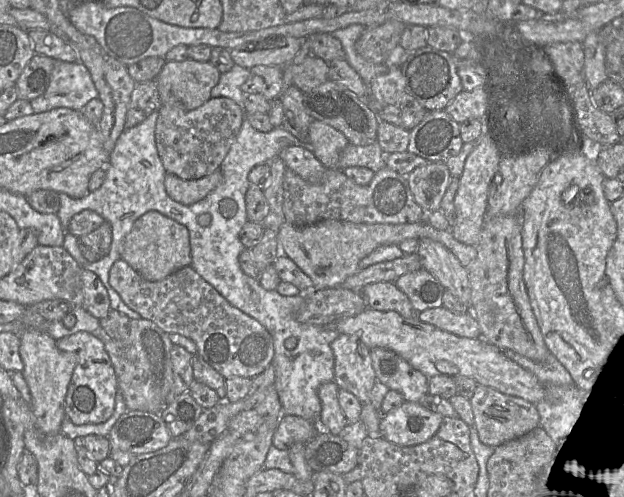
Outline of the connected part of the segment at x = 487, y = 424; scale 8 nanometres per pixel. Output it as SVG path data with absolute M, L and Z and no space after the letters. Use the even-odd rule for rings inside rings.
M477 384L469 401L474 415L474 426L483 444L496 447L526 434L539 425L539 413L536 404L521 397L503 393L495 388Z

